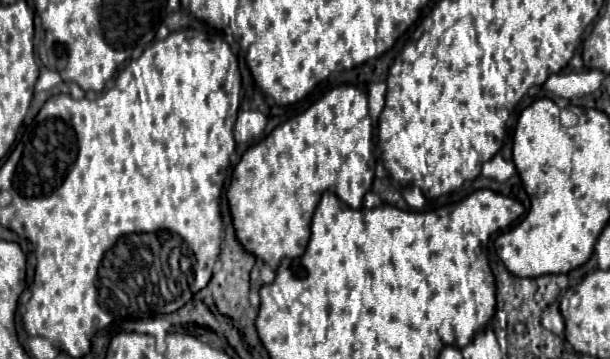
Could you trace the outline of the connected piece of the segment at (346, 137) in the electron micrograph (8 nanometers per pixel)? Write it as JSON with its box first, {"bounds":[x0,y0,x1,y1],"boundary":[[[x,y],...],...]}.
{"bounds":[228,86,372,270],"boundary":[[[336,86],[316,100],[308,110],[276,126],[266,138],[242,154],[238,166],[232,172],[232,182],[228,188],[228,202],[236,236],[248,252],[276,270],[282,258],[298,258],[304,254],[310,238],[310,220],[322,192],[334,192],[352,208],[362,208],[364,194],[370,190],[372,180],[372,120],[368,114],[366,94],[354,86]]]}

